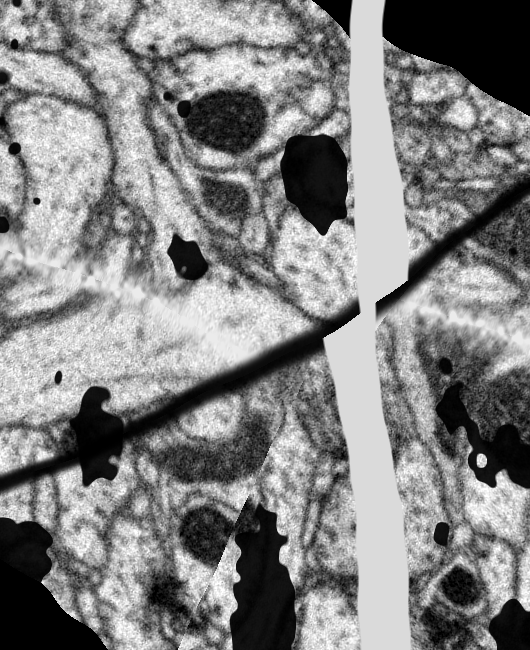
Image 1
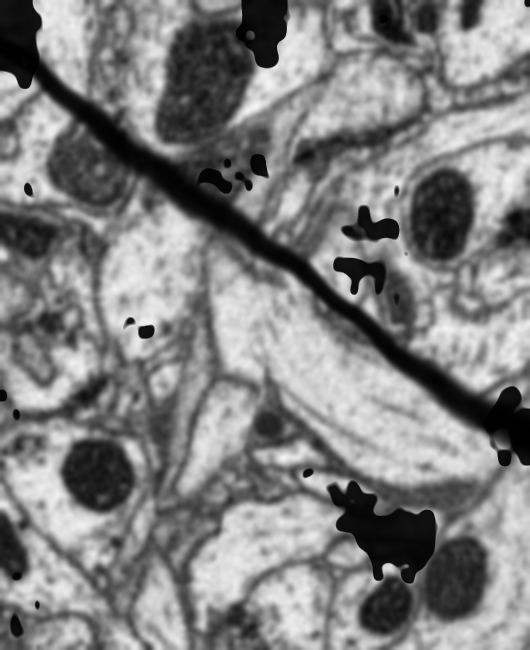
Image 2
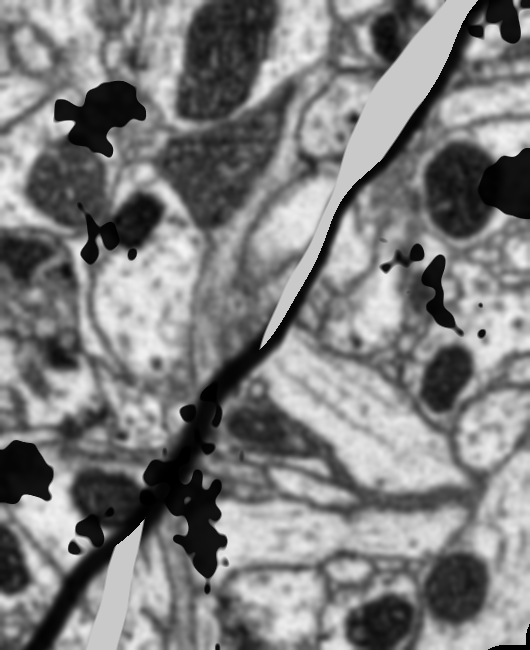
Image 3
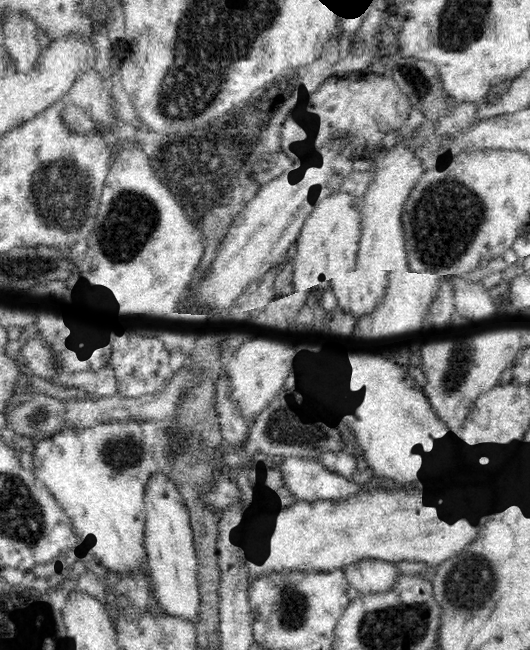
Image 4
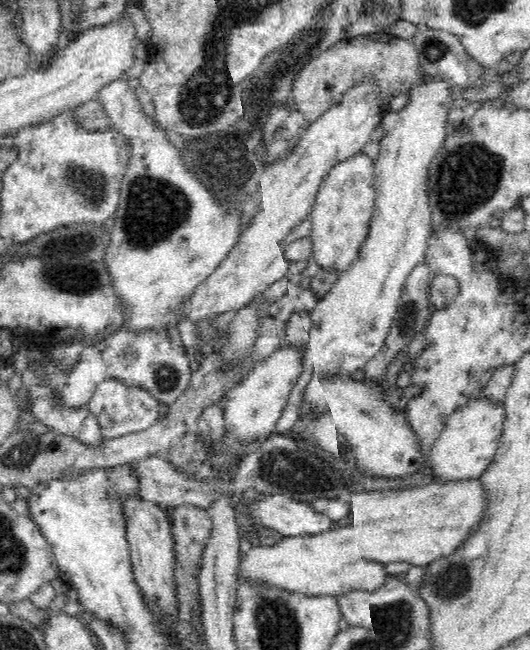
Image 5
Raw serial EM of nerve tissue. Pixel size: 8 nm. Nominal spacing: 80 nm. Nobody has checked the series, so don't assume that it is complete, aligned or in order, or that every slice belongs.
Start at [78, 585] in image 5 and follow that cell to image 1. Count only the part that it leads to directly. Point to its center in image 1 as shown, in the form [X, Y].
[233, 106]

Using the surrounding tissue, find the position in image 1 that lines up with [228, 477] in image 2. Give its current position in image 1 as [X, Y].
[140, 223]

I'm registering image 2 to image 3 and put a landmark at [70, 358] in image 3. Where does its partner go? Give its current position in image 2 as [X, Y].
[77, 335]

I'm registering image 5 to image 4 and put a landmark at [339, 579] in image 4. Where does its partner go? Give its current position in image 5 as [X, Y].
[324, 607]

